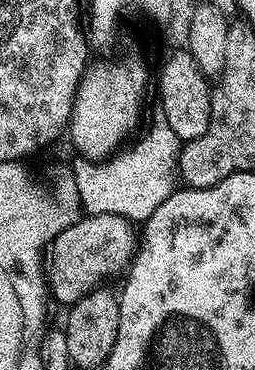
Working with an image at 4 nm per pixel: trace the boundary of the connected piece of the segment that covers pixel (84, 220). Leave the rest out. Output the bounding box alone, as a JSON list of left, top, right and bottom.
[45,214,137,305]

